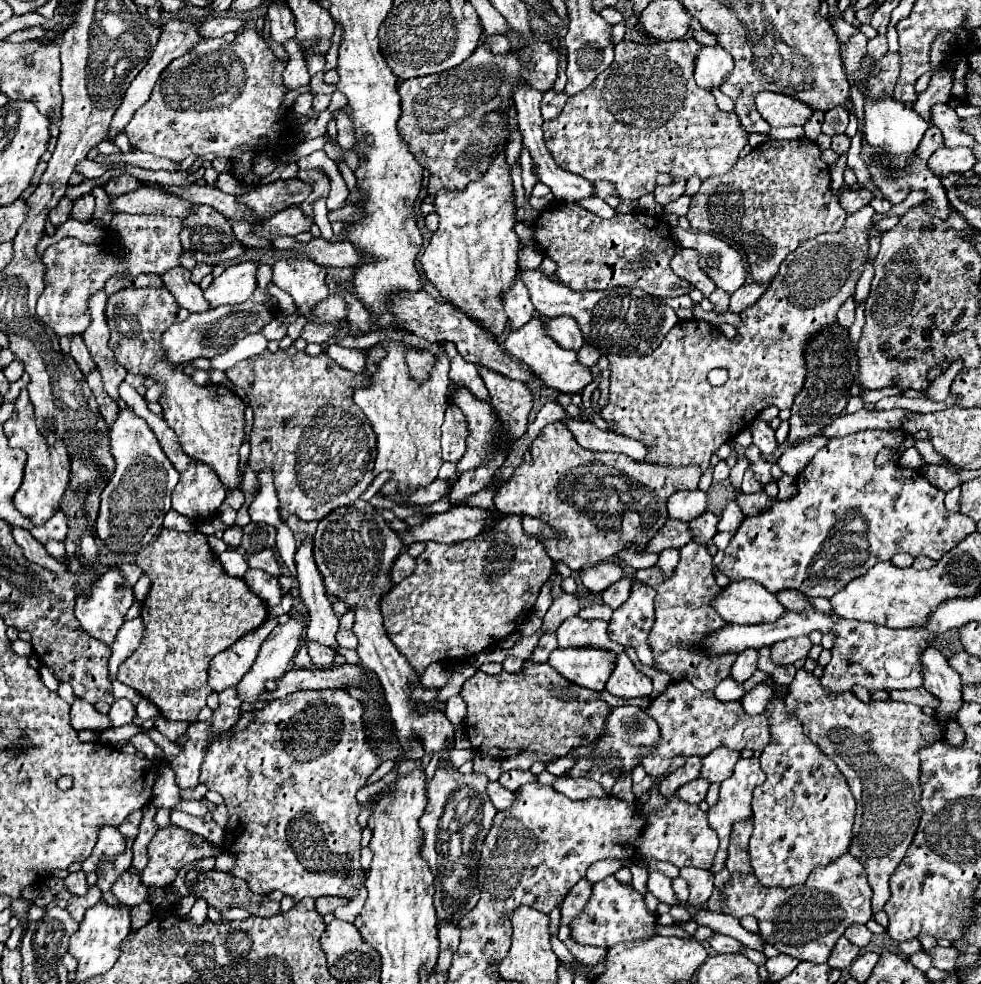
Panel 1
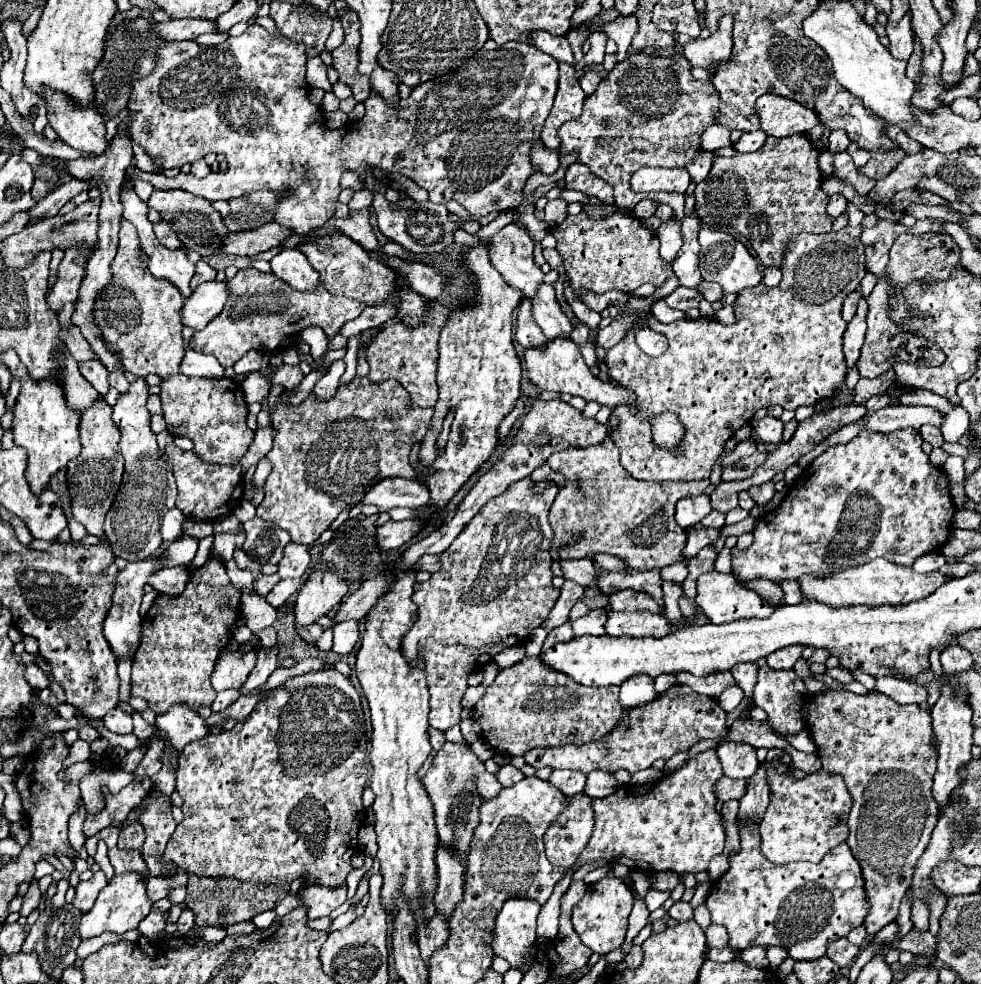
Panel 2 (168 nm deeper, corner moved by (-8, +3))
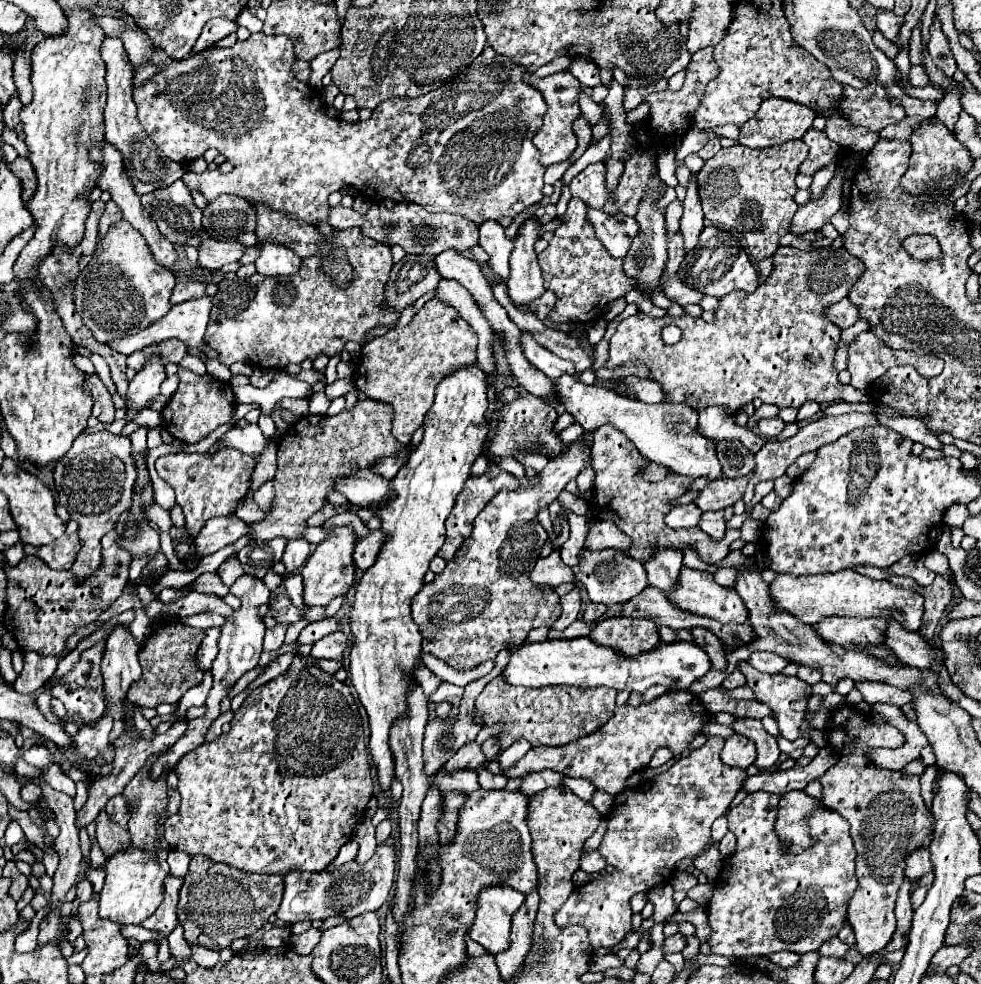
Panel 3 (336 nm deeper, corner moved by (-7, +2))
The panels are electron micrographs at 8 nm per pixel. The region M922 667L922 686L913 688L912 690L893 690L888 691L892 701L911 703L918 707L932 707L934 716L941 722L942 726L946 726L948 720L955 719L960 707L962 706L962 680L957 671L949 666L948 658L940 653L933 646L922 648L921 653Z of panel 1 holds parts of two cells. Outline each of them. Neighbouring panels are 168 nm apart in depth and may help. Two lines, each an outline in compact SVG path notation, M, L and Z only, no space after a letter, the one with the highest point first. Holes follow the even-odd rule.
M933 646L922 648L921 667L922 686L941 700L934 716L946 726L948 720L956 718L964 703L960 675L949 666L948 658Z
M923 686L913 688L912 690L893 690L888 691L892 701L911 703L918 707L940 707L941 700L935 695L930 694Z

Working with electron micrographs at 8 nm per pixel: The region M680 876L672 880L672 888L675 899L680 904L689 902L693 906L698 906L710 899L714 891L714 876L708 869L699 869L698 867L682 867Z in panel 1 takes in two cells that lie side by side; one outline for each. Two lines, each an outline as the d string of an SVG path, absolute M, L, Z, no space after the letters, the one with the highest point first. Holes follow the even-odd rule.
M682 867L679 872L682 878L685 878L689 888L689 904L698 906L710 899L714 891L714 876L708 869L699 869L698 867Z
M681 876L675 877L675 879L672 880L672 888L675 894L675 899L677 901L680 901L680 904L685 904L689 899L689 888L688 883L686 882L685 878L682 878Z

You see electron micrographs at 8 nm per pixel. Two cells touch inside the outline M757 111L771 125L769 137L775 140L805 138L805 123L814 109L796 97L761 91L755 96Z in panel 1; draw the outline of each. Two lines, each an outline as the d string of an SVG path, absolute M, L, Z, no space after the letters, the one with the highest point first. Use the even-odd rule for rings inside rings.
M761 91L755 96L757 111L772 128L802 125L809 121L814 109L796 97Z
M791 125L784 128L772 128L769 137L775 140L790 140L805 138L805 128L802 125Z

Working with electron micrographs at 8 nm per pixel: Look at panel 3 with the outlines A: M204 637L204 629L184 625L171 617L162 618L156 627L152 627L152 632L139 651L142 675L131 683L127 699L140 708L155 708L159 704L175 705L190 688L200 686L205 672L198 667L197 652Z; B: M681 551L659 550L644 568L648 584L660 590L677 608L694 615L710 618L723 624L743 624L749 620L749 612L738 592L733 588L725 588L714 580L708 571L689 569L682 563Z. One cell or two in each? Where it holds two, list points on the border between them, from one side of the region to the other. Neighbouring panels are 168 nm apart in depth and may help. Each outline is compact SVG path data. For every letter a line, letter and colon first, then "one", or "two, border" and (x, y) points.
A: one
B: two, border (684, 566), (679, 572), (677, 585), (668, 594), (667, 598)

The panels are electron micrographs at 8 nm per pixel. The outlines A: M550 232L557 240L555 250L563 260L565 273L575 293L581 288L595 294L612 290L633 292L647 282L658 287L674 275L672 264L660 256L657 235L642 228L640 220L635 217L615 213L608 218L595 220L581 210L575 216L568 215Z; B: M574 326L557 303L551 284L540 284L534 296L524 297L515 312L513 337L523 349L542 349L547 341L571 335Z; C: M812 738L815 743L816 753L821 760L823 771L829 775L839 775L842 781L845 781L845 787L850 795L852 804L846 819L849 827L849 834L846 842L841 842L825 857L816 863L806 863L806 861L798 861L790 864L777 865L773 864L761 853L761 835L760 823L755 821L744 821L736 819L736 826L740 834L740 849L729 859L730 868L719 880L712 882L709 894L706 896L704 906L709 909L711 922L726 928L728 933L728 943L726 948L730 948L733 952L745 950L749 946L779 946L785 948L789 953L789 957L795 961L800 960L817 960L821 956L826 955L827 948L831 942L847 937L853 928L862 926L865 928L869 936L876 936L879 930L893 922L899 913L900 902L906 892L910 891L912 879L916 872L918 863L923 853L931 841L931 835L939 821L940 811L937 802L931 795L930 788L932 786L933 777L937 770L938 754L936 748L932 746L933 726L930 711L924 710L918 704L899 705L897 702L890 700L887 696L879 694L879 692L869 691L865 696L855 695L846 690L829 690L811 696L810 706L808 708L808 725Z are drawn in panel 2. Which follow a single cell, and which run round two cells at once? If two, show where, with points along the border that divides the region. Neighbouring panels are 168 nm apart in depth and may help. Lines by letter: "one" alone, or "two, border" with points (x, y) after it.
A: one
B: two, border (530, 299), (532, 319), (547, 340)
C: two, border (846, 842), (860, 867), (862, 875), (864, 900), (868, 907), (862, 924)

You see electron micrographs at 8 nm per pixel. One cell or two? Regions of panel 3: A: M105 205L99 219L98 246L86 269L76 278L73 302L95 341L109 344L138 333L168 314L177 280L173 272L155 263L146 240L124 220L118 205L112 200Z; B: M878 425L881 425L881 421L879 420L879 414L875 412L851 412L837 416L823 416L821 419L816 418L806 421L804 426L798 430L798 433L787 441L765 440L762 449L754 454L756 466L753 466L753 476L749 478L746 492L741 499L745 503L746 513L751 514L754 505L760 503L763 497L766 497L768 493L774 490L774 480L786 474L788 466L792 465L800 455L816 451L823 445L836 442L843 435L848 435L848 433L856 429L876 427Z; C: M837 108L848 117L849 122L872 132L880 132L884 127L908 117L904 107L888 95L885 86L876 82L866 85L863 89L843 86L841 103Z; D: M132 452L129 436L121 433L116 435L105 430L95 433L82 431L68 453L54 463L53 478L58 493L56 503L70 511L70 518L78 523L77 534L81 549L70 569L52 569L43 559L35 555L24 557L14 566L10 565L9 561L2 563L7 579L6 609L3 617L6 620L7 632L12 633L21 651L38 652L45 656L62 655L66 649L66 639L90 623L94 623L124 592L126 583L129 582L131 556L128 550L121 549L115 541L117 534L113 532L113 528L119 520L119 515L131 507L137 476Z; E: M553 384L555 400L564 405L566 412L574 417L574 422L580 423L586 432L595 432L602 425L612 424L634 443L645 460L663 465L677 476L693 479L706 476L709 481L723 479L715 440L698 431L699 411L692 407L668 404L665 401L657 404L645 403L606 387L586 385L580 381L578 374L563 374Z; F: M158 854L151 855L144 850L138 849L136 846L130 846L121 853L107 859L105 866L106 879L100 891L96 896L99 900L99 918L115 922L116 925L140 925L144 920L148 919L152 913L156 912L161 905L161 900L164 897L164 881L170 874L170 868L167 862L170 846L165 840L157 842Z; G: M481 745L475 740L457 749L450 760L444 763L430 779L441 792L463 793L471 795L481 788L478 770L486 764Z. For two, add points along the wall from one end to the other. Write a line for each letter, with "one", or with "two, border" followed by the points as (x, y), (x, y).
A: two, border (122, 217), (110, 228), (100, 240)
B: two, border (773, 480), (770, 478), (761, 480), (753, 488), (754, 492), (749, 503), (753, 507)
C: one
D: two, border (112, 531), (100, 538), (100, 562), (92, 575), (77, 579), (70, 568)
E: one
F: one
G: two, border (440, 768), (445, 772), (464, 768), (475, 768), (477, 770)

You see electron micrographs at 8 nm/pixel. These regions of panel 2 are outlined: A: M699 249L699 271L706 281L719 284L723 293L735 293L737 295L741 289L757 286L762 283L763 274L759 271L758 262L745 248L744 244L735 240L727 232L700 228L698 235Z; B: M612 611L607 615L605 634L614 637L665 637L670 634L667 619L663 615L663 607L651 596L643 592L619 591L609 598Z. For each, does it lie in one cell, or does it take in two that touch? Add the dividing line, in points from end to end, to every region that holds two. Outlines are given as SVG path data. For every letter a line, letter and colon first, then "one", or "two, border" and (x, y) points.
A: one
B: two, border (612, 611), (645, 610), (654, 614), (662, 614)

